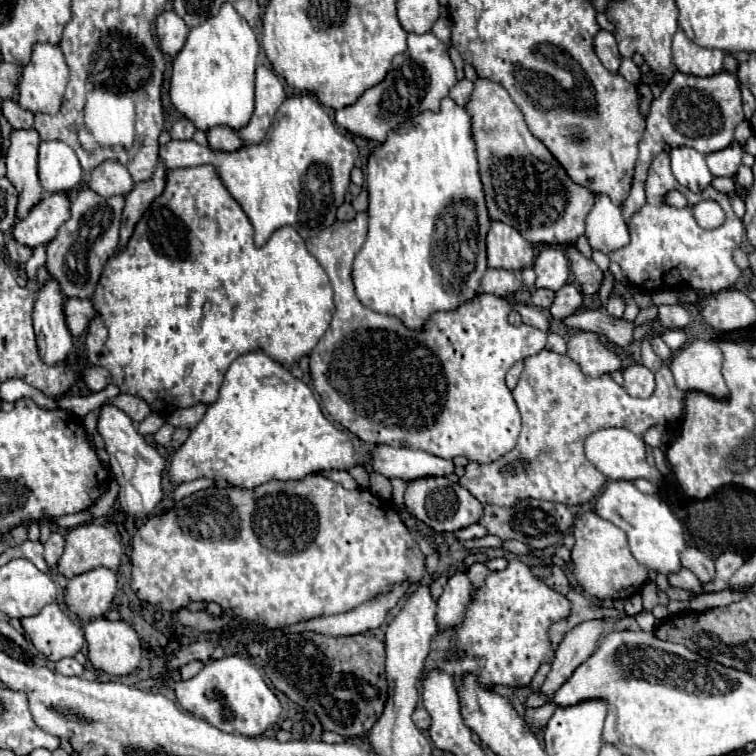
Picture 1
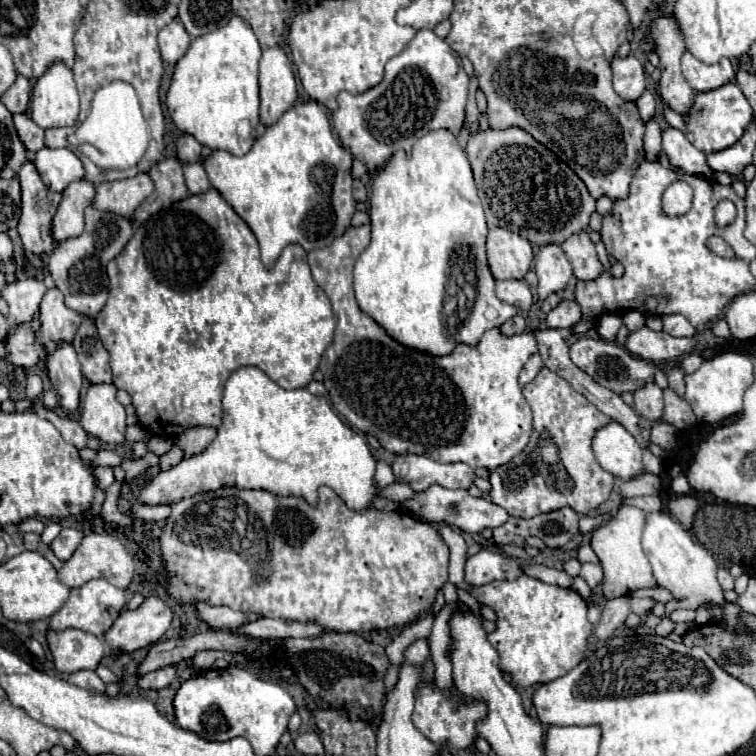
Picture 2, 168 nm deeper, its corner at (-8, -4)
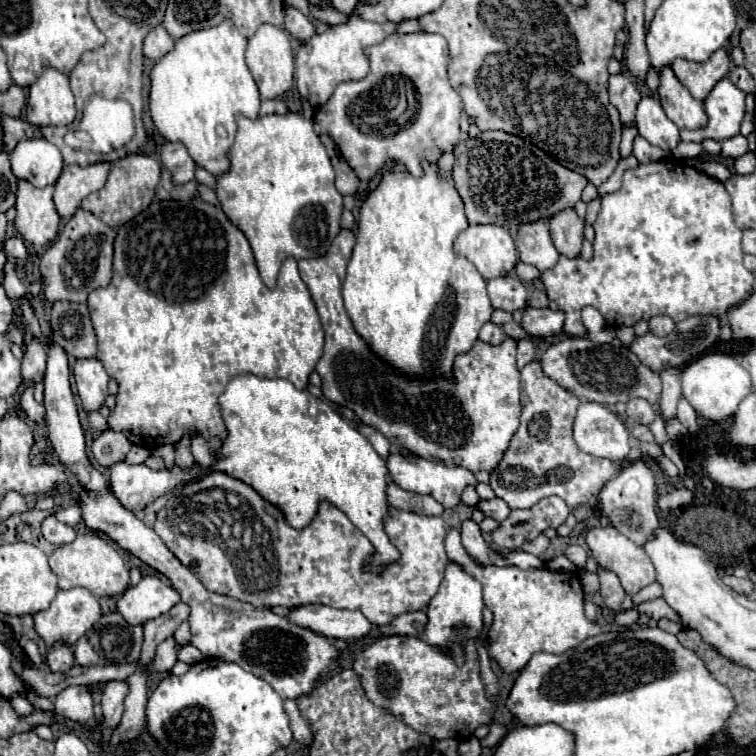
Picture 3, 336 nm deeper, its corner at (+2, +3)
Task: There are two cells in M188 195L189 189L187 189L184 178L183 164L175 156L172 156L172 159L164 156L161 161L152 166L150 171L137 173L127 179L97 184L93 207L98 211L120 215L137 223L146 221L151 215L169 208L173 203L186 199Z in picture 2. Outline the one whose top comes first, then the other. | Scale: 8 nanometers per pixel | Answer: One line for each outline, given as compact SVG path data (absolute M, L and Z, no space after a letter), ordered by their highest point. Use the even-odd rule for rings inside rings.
M164 156L147 172L154 182L155 190L137 209L133 216L133 223L144 222L151 215L169 208L173 203L182 201L189 195L183 173L183 164L177 157L172 156L172 159L168 159L168 156Z
M148 172L137 173L127 179L99 183L93 207L132 221L137 209L154 190L154 182Z

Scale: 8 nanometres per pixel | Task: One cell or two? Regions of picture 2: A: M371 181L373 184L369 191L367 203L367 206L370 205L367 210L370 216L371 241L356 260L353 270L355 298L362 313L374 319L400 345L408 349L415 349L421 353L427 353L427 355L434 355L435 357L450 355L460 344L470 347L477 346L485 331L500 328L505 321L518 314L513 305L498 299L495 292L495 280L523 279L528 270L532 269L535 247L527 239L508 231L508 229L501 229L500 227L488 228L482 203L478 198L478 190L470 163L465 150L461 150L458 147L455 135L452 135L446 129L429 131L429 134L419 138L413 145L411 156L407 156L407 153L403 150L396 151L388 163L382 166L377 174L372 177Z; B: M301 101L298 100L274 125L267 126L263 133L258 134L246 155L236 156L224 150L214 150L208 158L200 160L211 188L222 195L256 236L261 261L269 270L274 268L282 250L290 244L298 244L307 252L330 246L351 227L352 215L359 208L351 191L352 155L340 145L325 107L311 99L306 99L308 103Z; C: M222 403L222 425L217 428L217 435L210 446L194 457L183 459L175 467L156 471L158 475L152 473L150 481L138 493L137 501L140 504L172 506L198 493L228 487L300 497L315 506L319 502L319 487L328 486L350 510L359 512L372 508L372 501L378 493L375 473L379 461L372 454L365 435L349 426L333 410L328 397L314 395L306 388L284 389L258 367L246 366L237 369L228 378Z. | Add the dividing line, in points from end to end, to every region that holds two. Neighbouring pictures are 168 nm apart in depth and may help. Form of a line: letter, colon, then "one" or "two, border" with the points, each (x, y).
A: two, border (489, 228), (485, 237), (485, 257), (494, 280)
B: one
C: one

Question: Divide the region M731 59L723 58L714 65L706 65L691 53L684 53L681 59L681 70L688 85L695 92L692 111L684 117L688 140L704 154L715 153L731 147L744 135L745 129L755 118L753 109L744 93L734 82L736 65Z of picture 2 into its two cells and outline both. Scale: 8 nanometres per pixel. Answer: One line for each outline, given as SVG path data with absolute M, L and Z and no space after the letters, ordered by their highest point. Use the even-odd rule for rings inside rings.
M684 53L681 59L681 70L688 85L695 94L707 93L731 83L736 75L736 65L731 59L723 58L714 65L706 65L691 53Z
M733 81L707 93L695 94L694 106L688 116L684 117L688 140L704 154L715 153L731 147L744 135L745 129L755 118L753 109L744 93Z

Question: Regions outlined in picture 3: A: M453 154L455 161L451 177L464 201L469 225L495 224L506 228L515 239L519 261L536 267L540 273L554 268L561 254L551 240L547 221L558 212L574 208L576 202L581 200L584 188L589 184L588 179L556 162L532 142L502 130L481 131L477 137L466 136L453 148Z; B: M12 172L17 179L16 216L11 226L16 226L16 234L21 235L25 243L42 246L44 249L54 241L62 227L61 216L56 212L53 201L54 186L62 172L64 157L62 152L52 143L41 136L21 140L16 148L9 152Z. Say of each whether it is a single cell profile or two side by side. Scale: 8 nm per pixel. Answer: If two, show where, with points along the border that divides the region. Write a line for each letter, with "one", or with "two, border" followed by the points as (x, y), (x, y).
A: two, border (547, 220), (543, 218), (523, 223), (517, 229), (514, 237)
B: two, border (17, 179), (26, 179), (37, 187), (52, 185)

